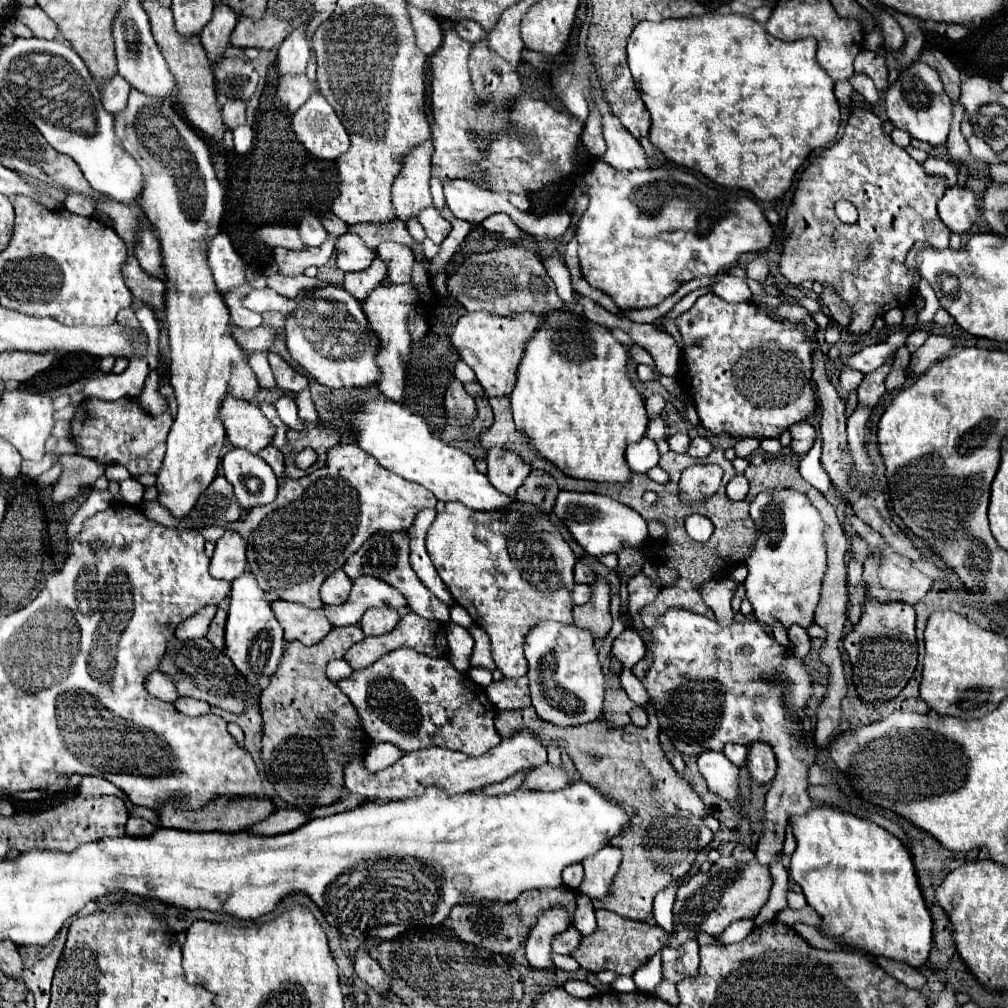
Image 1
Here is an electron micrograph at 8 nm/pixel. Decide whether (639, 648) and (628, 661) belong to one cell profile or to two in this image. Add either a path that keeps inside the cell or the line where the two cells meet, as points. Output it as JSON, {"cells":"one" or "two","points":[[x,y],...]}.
{"cells":"one","points":[[632,655]]}

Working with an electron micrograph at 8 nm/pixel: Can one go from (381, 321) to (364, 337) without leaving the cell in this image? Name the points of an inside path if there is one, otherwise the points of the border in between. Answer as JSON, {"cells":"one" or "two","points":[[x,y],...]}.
{"cells":"two","points":[[362,303],[364,314],[371,324],[372,330],[380,337],[381,348],[378,356],[376,356],[376,360],[382,371],[382,377],[377,385]]}

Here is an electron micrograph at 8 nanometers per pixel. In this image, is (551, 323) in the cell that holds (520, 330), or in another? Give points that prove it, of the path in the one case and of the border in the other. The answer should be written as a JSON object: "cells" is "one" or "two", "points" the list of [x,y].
{"cells":"two","points":[[510,395],[516,385],[517,369],[521,362],[525,345],[528,338],[531,338],[532,334],[541,326],[541,315]]}

